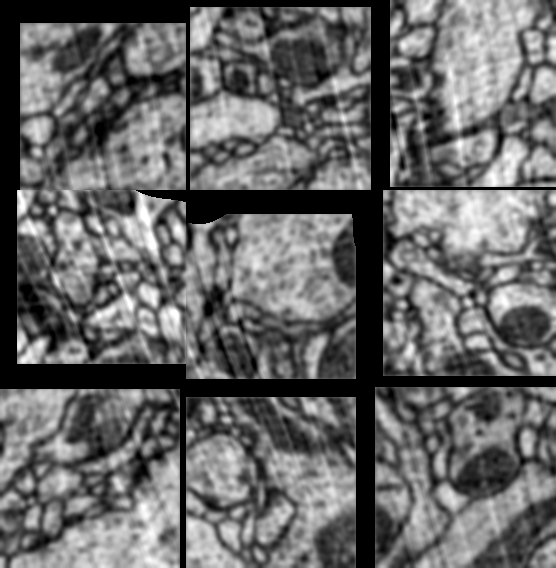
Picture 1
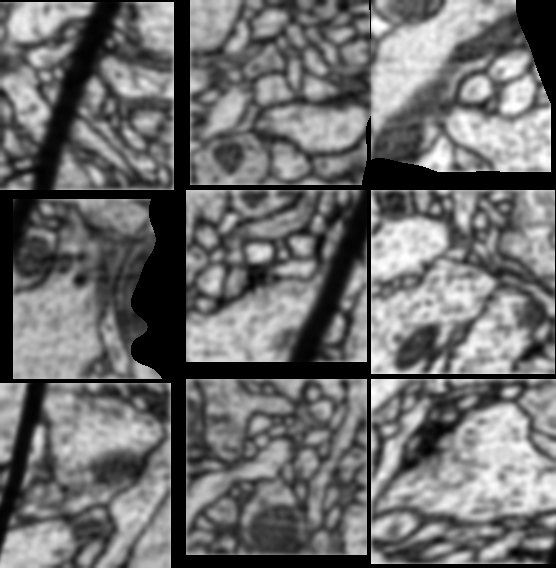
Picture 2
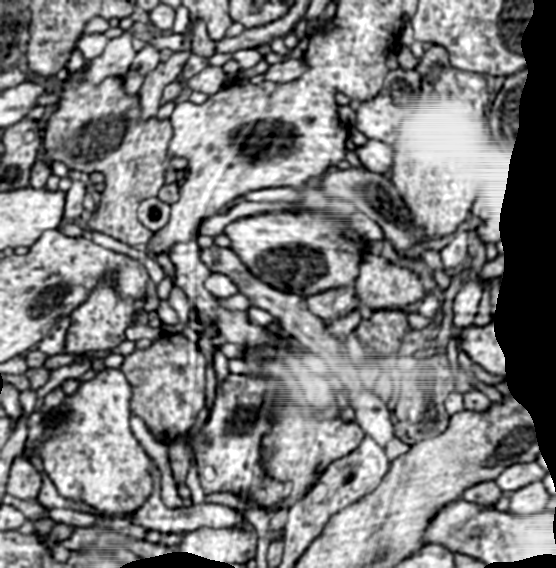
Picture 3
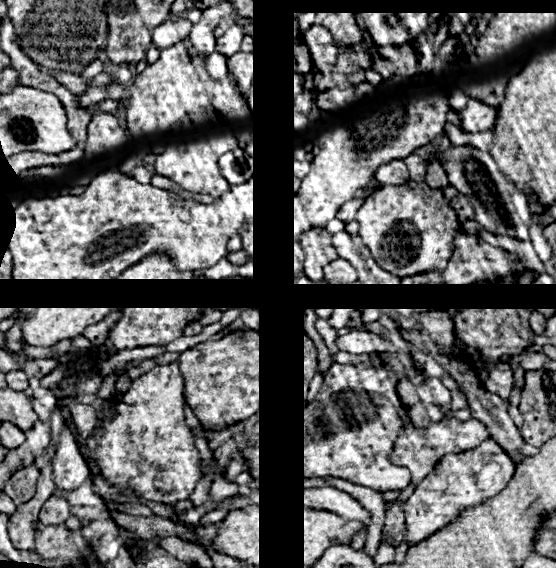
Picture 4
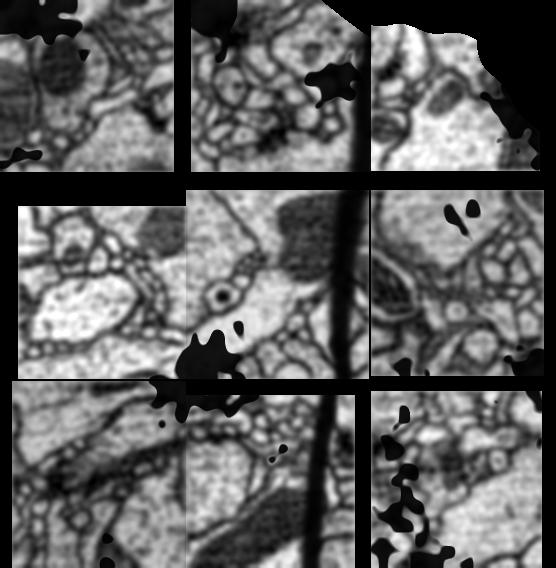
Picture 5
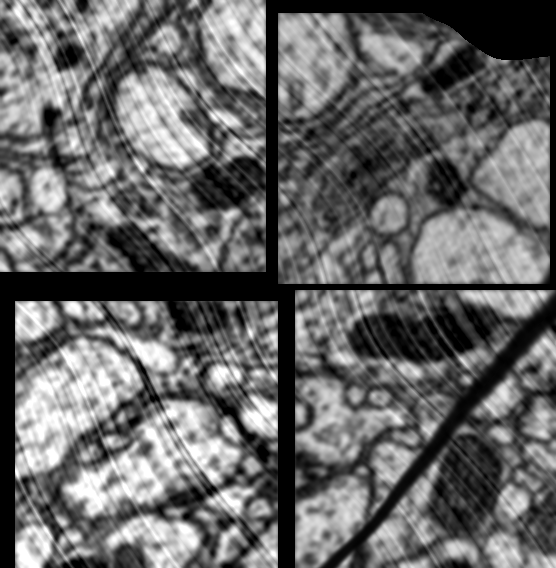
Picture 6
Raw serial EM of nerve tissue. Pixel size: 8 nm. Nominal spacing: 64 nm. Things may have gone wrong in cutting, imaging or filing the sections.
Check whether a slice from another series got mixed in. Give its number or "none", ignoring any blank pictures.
6

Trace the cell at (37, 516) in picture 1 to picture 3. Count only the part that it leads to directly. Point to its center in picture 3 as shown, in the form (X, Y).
(209, 81)

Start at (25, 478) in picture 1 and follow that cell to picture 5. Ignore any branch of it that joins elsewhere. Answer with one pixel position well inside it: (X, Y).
(229, 82)

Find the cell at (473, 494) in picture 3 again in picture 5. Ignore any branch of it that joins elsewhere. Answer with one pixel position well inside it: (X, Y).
(504, 567)

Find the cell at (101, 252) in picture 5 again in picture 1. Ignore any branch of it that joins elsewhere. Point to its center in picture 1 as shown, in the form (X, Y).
(267, 85)

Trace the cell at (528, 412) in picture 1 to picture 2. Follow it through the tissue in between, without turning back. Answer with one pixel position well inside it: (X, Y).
(291, 164)

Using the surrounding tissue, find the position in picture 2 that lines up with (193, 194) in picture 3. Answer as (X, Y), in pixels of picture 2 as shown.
(17, 27)

